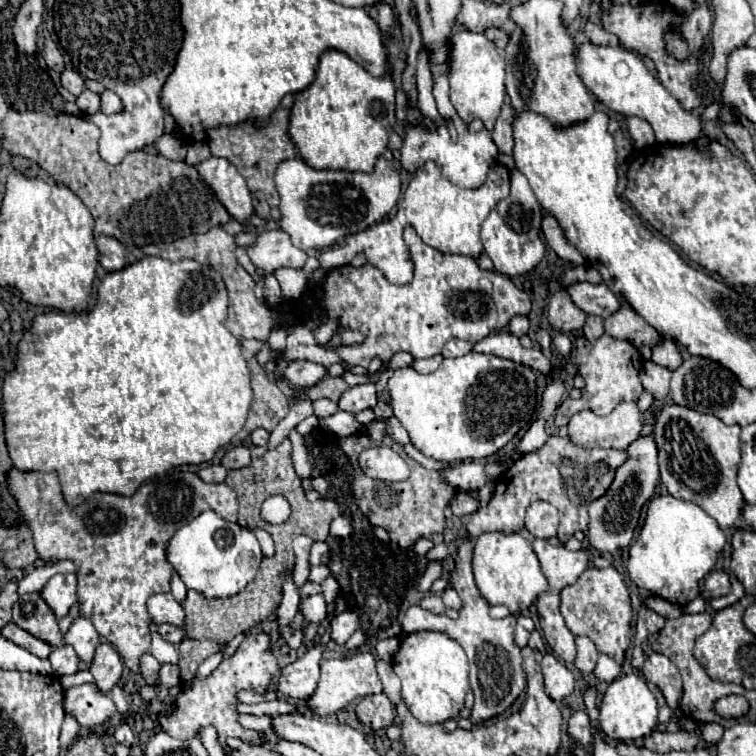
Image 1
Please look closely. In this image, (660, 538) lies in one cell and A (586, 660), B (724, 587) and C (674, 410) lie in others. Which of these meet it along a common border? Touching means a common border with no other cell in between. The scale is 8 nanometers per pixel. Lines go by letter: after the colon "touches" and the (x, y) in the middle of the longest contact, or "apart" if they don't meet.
A: apart
B: touches (703, 579)
C: touches (699, 507)

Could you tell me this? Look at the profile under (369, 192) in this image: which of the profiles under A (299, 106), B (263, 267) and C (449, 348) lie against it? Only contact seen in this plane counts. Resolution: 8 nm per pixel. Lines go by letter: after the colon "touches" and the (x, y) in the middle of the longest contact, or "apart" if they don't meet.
A: touches (339, 169)
B: touches (291, 239)
C: apart

